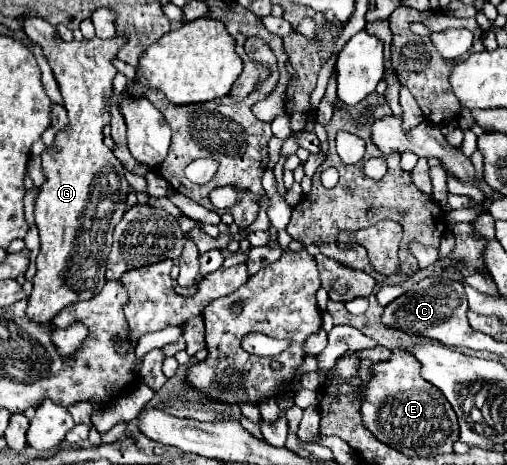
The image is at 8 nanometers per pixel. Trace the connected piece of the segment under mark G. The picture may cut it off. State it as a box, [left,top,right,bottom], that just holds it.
[24,18,128,324]

